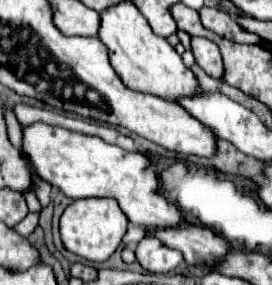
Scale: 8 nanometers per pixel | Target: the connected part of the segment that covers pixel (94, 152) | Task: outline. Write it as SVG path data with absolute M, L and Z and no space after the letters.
M47 123L27 125L23 131L23 155L35 169L35 175L53 187L59 187L71 199L111 197L133 225L165 227L175 225L183 217L173 203L159 193L159 179L155 165L141 153L129 153L117 145L109 145L99 137L85 133L71 133L63 127Z

